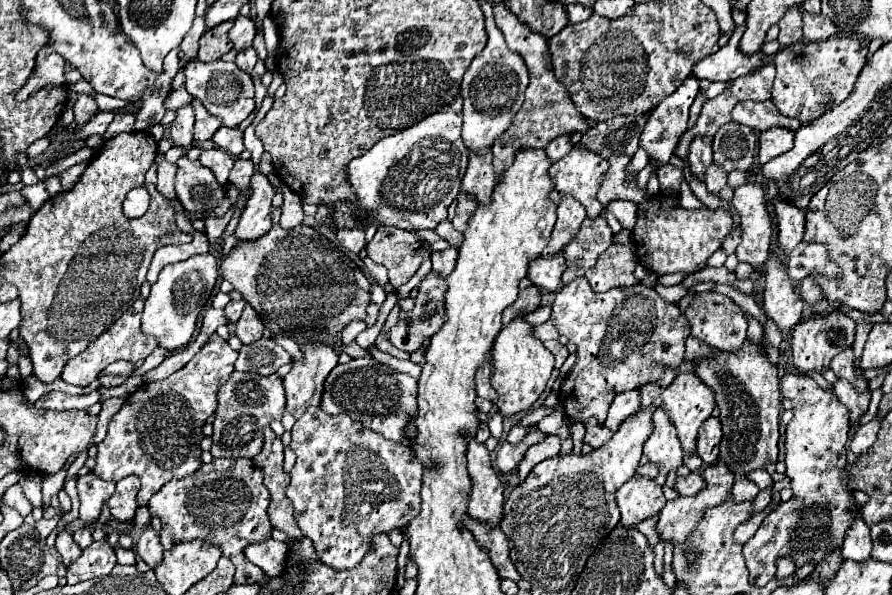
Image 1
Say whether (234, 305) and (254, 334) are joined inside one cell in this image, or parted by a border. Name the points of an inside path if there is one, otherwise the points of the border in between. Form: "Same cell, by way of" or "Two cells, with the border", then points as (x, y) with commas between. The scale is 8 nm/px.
Two cells, with the border (231, 326), (238, 322), (238, 319), (240, 319), (240, 317), (242, 316), (244, 307), (246, 307), (247, 302)

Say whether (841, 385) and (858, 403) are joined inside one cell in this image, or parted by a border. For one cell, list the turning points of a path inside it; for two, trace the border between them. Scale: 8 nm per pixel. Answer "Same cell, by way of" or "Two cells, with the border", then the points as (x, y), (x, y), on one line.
Same cell, by way of (853, 395)

